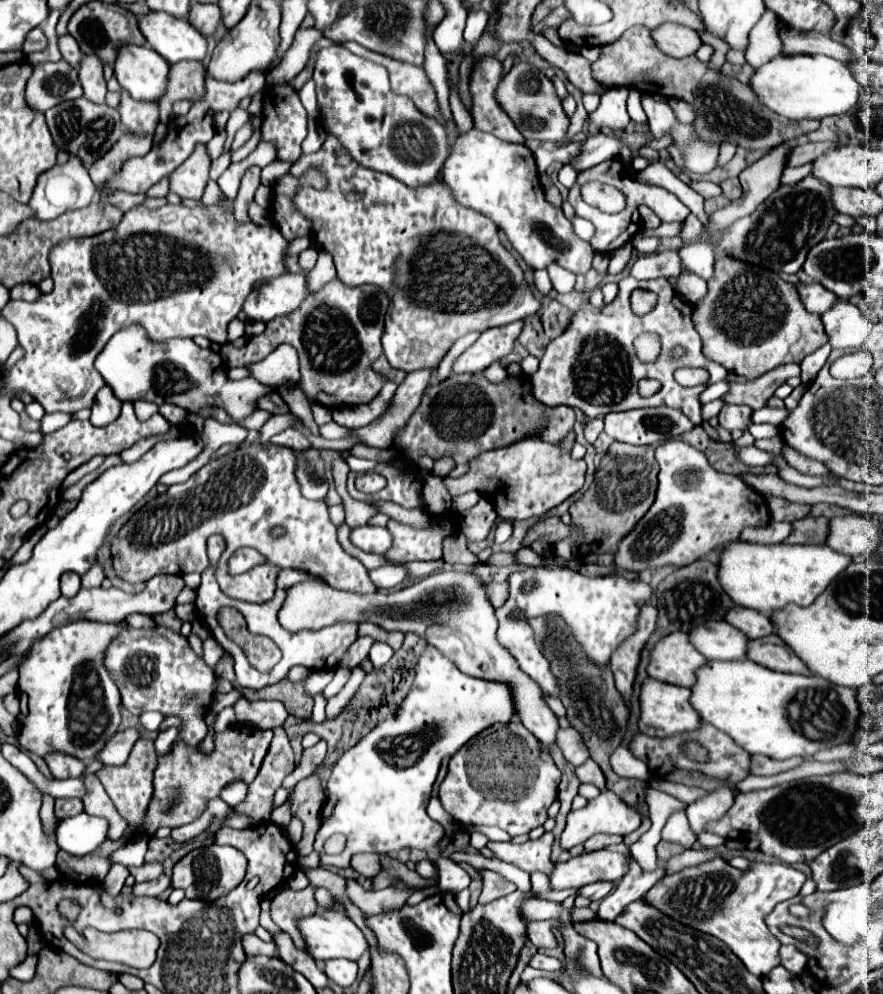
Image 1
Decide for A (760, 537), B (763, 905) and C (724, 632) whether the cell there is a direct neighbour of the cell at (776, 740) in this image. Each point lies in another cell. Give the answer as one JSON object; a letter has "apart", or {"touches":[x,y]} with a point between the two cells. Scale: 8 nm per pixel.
{"A":"apart","B":"apart","C":{"touches":[728,660]}}

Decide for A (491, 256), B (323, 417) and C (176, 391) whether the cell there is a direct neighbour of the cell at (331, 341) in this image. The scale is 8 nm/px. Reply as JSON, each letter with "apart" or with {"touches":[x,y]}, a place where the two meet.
{"A":{"touches":[366,284]},"B":{"touches":[324,406]},"C":{"touches":[222,359]}}

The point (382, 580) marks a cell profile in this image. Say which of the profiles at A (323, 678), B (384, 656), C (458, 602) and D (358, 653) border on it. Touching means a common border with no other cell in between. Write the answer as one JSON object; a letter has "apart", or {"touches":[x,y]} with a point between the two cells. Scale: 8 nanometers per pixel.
{"A":"apart","B":"apart","C":{"touches":[391,590]},"D":"apart"}

